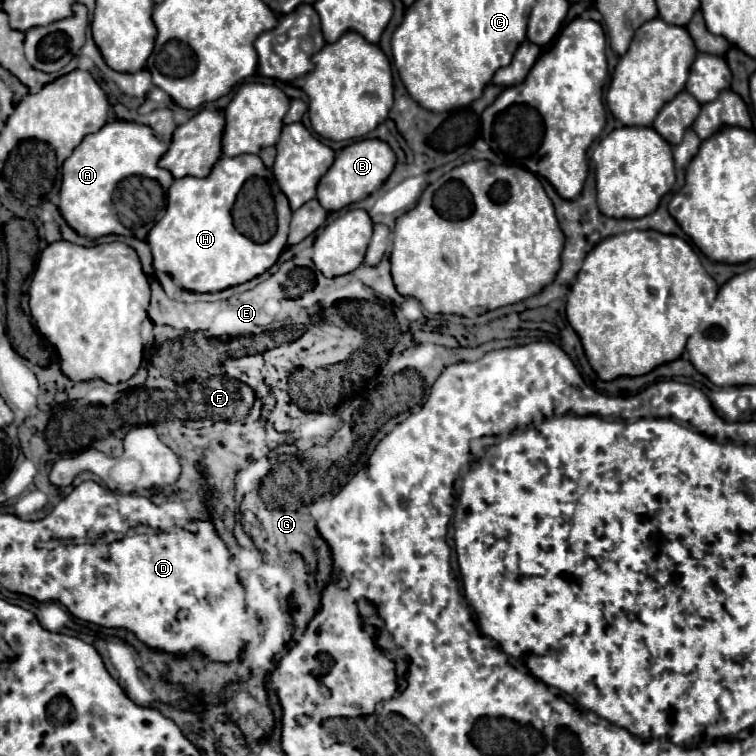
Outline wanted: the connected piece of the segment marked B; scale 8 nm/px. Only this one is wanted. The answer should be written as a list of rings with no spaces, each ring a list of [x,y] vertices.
[[[363,139],[363,141],[351,143],[345,149],[341,149],[335,163],[329,167],[329,173],[321,177],[317,185],[317,201],[327,211],[339,211],[351,203],[357,203],[369,197],[371,193],[375,193],[391,175],[393,167],[395,167],[395,153],[385,141]]]

